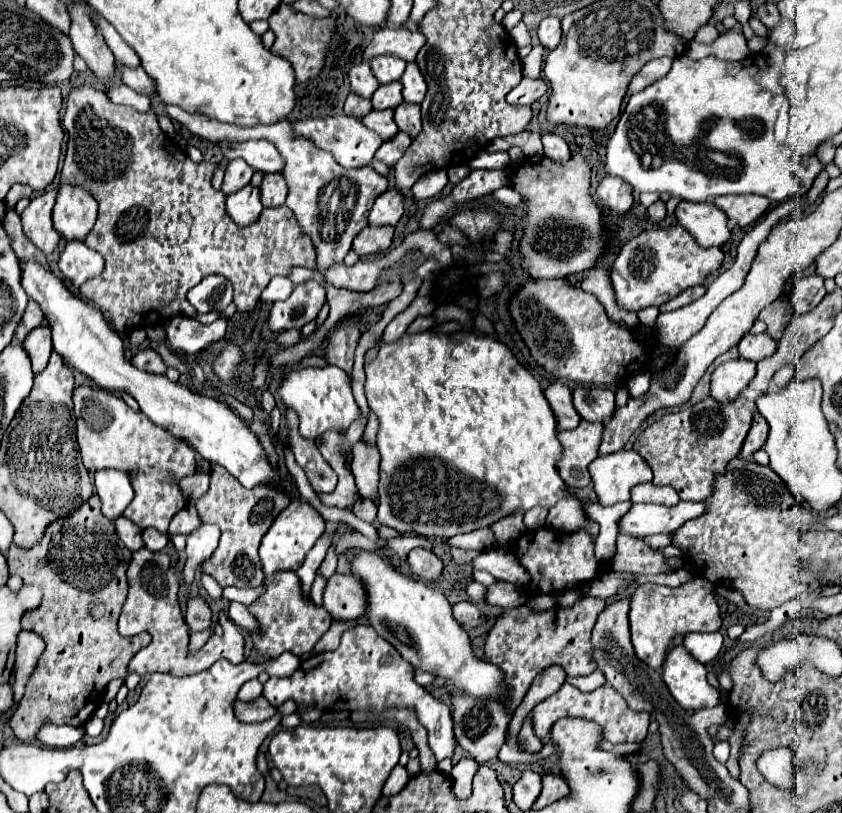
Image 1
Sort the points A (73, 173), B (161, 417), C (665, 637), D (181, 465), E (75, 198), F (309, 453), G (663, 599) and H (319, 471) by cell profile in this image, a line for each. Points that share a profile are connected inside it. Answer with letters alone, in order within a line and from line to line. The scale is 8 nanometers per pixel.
A
B
C G
D
E
F H

